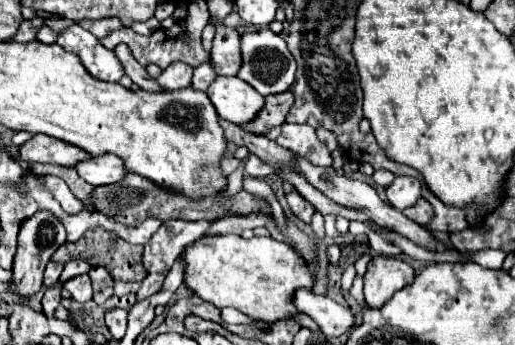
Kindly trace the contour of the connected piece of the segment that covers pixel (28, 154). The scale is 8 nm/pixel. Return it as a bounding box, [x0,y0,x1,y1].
[21,134,91,168]

